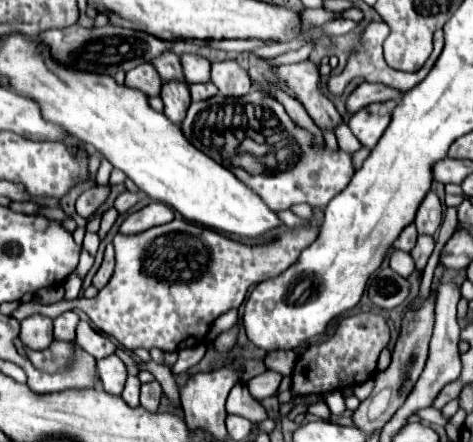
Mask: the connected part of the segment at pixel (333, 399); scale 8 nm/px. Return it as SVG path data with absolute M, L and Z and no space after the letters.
M338 390L326 393L324 395L324 400L331 413L334 415L340 415L346 410L345 400Z

